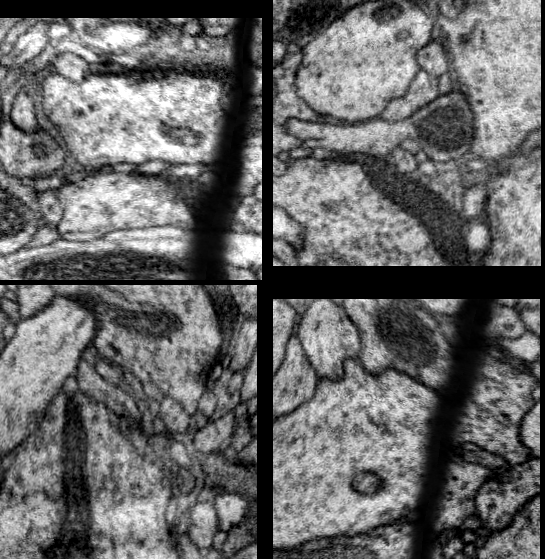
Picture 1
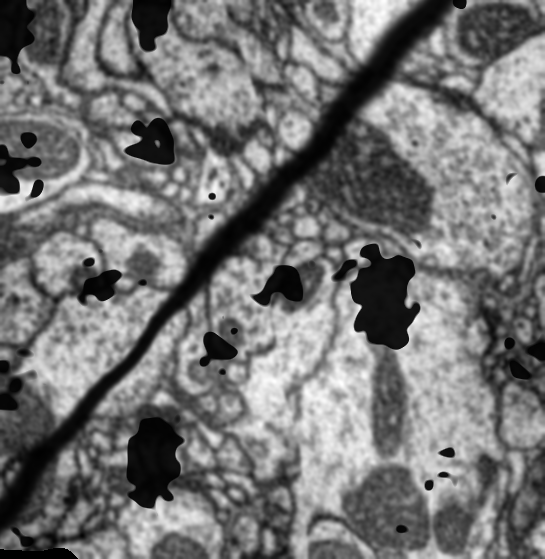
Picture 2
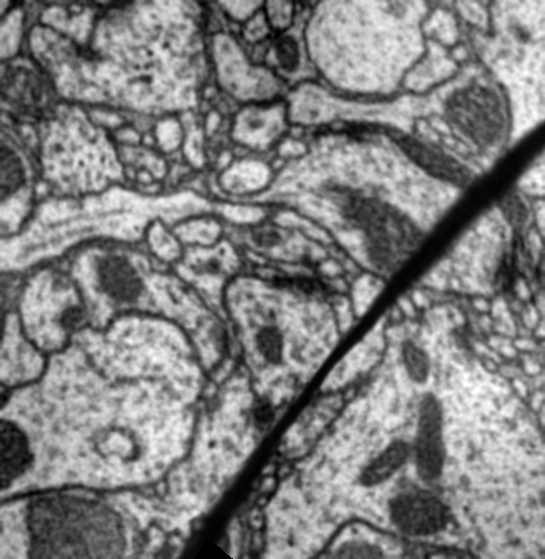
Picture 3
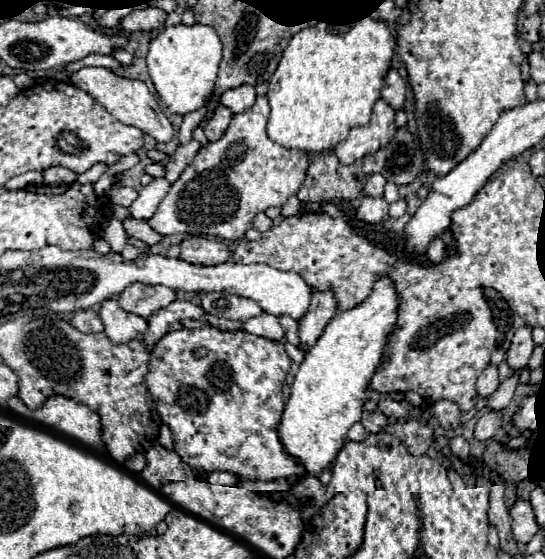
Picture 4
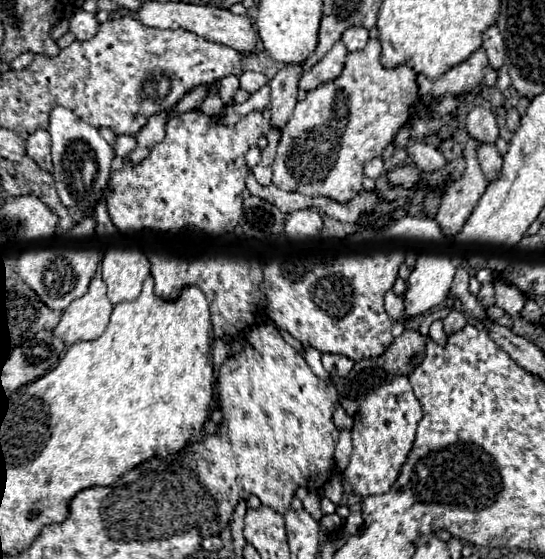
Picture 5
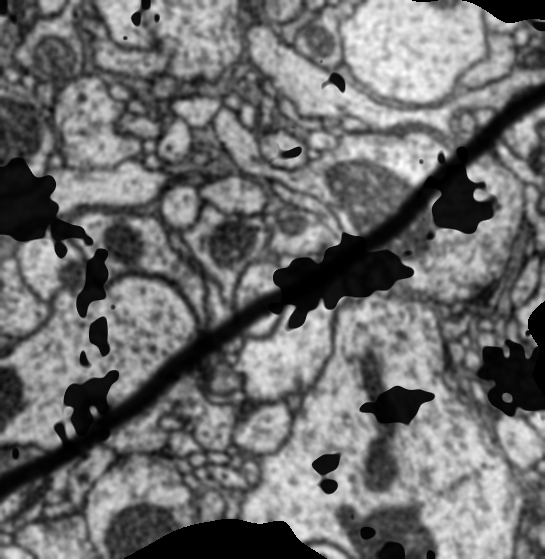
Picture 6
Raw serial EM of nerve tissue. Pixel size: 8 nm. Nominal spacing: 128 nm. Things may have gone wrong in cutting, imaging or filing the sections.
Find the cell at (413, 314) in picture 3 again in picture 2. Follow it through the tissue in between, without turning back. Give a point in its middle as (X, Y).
(303, 251)

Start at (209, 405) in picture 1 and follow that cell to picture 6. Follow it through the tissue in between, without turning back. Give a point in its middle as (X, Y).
(486, 340)

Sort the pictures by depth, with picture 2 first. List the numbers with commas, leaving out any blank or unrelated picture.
2, 6, 3, 1, 4, 5

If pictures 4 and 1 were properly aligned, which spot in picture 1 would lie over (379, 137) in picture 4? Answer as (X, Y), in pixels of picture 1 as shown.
(415, 111)

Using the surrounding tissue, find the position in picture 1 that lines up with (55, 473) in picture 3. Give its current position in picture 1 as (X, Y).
(297, 523)

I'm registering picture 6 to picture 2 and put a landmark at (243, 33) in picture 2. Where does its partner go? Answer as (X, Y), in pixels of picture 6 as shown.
(228, 67)

